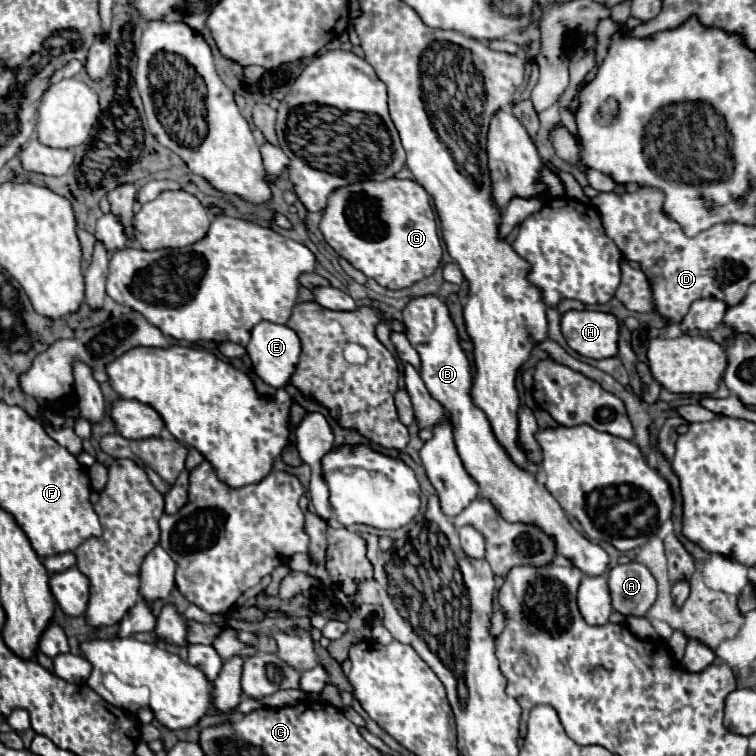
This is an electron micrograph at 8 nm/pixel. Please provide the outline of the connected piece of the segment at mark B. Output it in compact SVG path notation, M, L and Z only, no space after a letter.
M436 295L416 297L412 299L406 309L402 311L404 325L406 325L406 337L412 343L412 347L418 351L422 359L420 375L426 385L426 389L444 405L448 421L452 421L454 441L456 449L460 453L460 459L466 467L466 471L476 479L476 483L482 489L482 495L494 503L494 507L500 511L500 515L514 523L534 523L540 525L550 537L554 537L558 553L568 557L574 567L584 571L586 575L602 575L608 565L606 551L588 541L584 535L580 535L568 521L566 513L558 505L558 501L546 491L546 487L536 481L534 475L526 473L524 469L516 467L508 453L502 449L502 445L496 441L492 427L486 419L486 415L472 403L470 399L470 385L472 385L472 369L470 361L464 355L460 347L460 339L456 333L456 327L450 319L446 303Z

